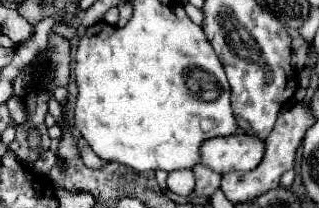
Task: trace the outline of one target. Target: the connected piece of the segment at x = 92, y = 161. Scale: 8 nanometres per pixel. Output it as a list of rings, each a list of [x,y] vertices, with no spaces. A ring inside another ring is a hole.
[[[79,138],[79,152],[81,152],[81,158],[83,158],[83,162],[85,162],[89,168],[103,168],[103,166],[107,164],[105,160],[97,158],[93,150],[89,150],[89,144],[87,144],[83,138]]]

